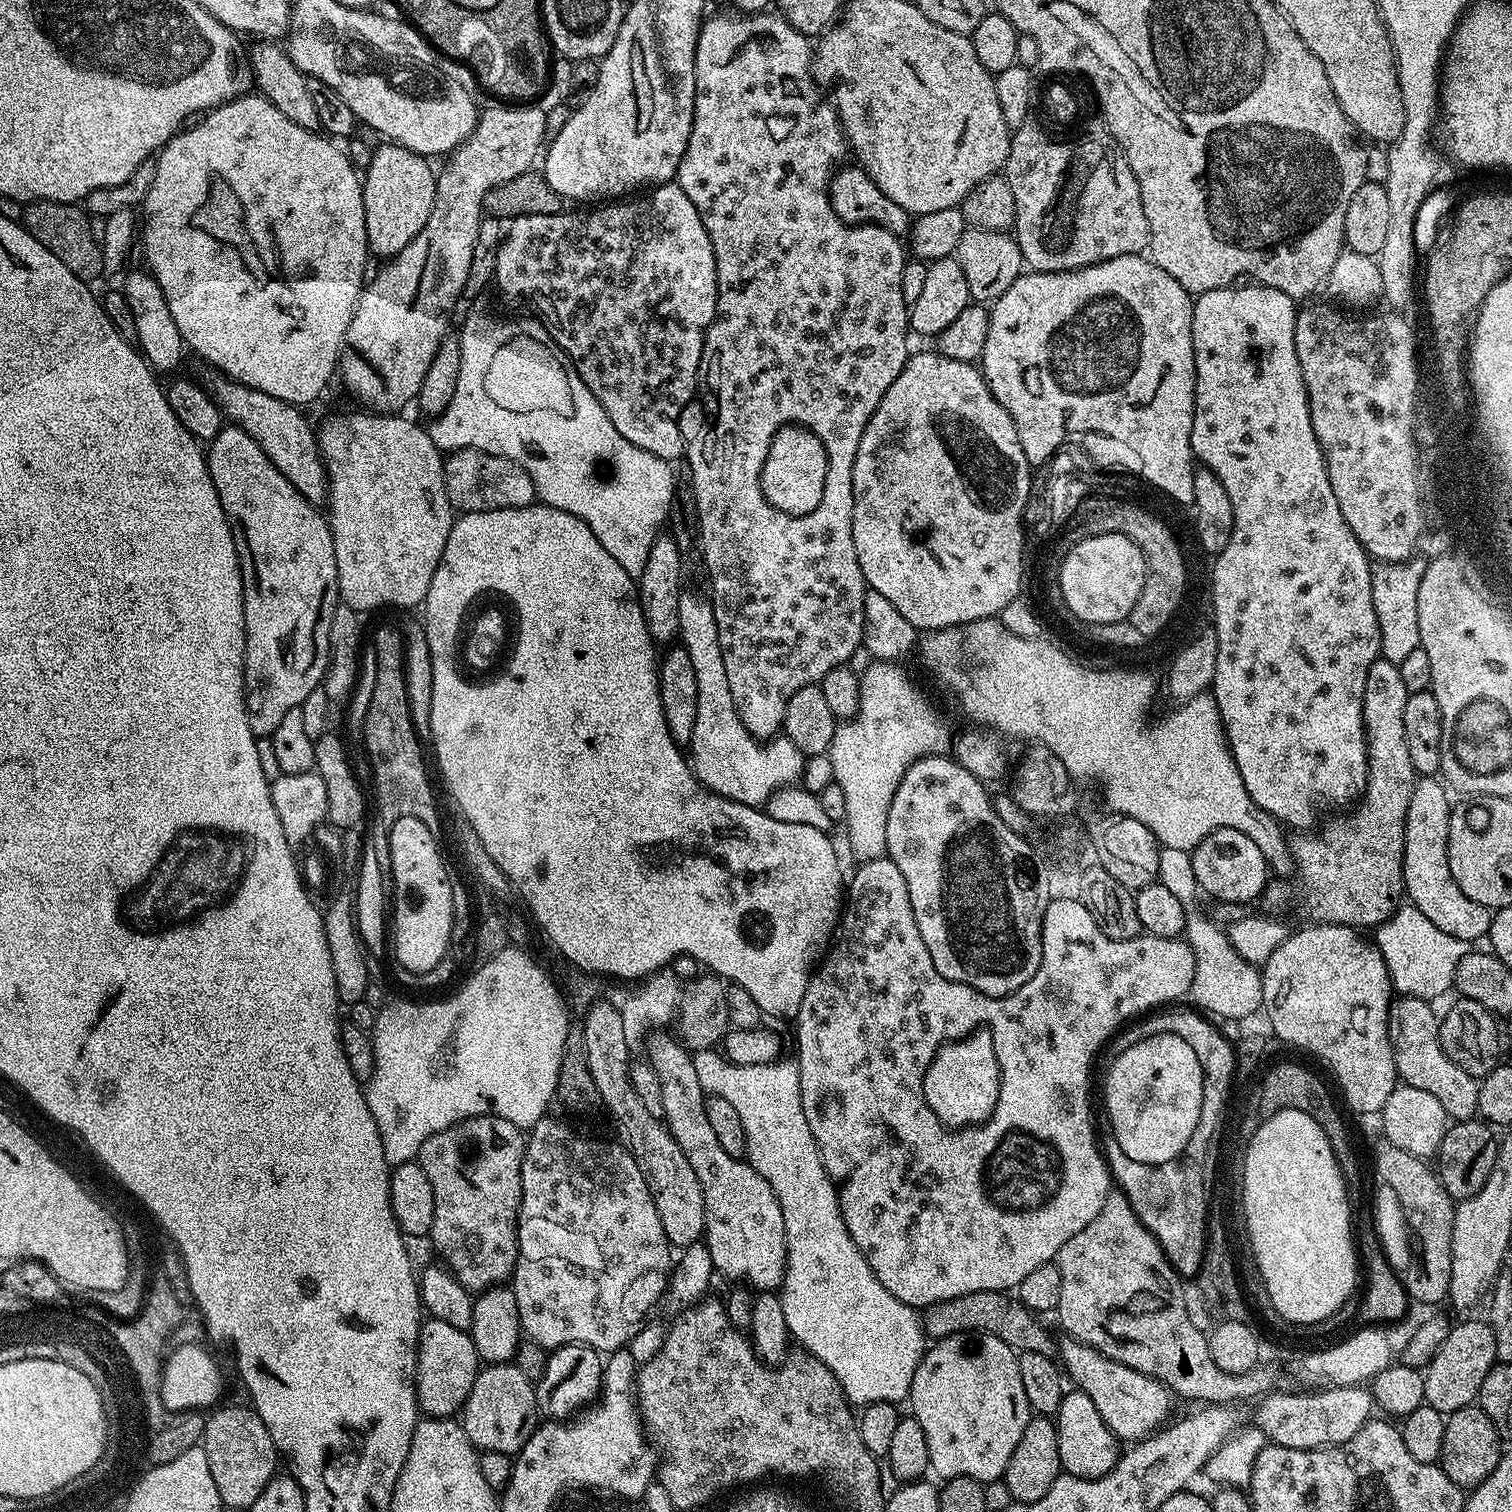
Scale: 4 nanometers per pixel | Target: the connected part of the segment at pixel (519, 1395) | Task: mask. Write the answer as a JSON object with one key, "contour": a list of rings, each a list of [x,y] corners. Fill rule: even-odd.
{"contour":[[[515,1362],[481,1367],[462,1409],[464,1433],[480,1452],[515,1454],[538,1426],[536,1389]]]}

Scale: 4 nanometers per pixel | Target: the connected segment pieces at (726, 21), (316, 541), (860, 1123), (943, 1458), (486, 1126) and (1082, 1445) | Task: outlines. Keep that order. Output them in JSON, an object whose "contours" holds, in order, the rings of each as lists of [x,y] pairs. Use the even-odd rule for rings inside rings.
{"contours":[[[[772,10],[751,14],[737,14],[735,11],[732,12],[720,12],[717,16],[709,15],[701,23],[698,42],[696,43],[696,101],[694,102],[692,133],[688,139],[688,145],[684,151],[684,157],[680,163],[678,173],[680,188],[686,190],[686,198],[690,198],[690,202],[694,202],[694,206],[702,218],[702,226],[706,226],[706,234],[710,234],[710,242],[712,243],[714,258],[716,259],[716,317],[712,319],[712,325],[708,327],[708,333],[704,339],[704,349],[702,350],[702,358],[700,359],[700,379],[698,381],[698,400],[704,403],[704,412],[708,415],[708,432],[702,433],[693,444],[691,441],[687,445],[686,461],[688,460],[688,468],[692,471],[690,491],[696,502],[698,548],[700,544],[700,552],[704,555],[704,568],[708,571],[709,582],[712,583],[713,595],[711,594],[710,601],[714,612],[714,620],[717,622],[718,642],[721,643],[722,661],[724,661],[726,666],[730,693],[733,695],[734,706],[737,707],[738,718],[741,719],[746,730],[752,736],[756,737],[756,739],[763,742],[773,739],[783,729],[786,706],[790,702],[790,698],[794,698],[794,694],[798,690],[802,690],[802,686],[819,684],[821,678],[826,674],[830,674],[830,670],[847,665],[851,661],[848,659],[855,654],[856,648],[858,652],[858,649],[861,647],[864,638],[864,593],[866,591],[866,585],[864,583],[864,575],[862,574],[862,566],[858,566],[858,554],[854,550],[854,534],[852,533],[852,515],[854,514],[854,454],[858,454],[858,442],[862,442],[862,434],[866,430],[866,426],[870,422],[870,418],[874,414],[878,402],[882,402],[886,390],[890,390],[890,382],[894,382],[894,378],[898,378],[898,374],[902,374],[904,363],[908,361],[910,355],[910,347],[908,348],[908,336],[910,337],[908,309],[910,305],[902,298],[902,270],[906,263],[906,248],[905,245],[904,248],[900,245],[903,244],[901,237],[894,235],[890,230],[880,228],[876,224],[843,224],[836,217],[832,209],[832,203],[828,197],[828,184],[832,181],[833,175],[841,163],[839,160],[843,158],[844,152],[847,153],[849,151],[849,147],[844,135],[844,129],[840,126],[840,117],[835,107],[831,103],[823,104],[820,101],[820,92],[816,89],[815,82],[812,81],[812,56],[814,60],[814,48],[813,45],[812,48],[808,45],[811,44],[809,37],[803,36],[790,21],[785,20],[783,16]],[[788,425],[799,425],[801,428],[813,432],[821,440],[822,446],[825,447],[825,452],[828,455],[828,476],[825,493],[822,494],[822,500],[817,508],[805,516],[778,514],[776,508],[764,497],[762,486],[760,485],[760,475],[762,474],[763,464],[766,462],[767,452],[770,450],[771,440],[780,428]]],[[[235,426],[221,427],[220,433],[207,445],[206,459],[210,478],[214,482],[214,490],[218,490],[218,498],[222,510],[228,519],[232,537],[236,543],[236,553],[240,559],[240,573],[244,583],[244,633],[246,633],[246,650],[244,651],[244,707],[248,710],[250,730],[257,738],[268,738],[274,730],[278,730],[278,722],[290,714],[290,710],[300,707],[300,704],[310,694],[310,690],[321,687],[324,672],[328,668],[328,635],[330,634],[330,618],[334,614],[340,594],[338,586],[338,562],[334,558],[334,538],[328,528],[328,521],[322,515],[317,505],[311,504],[307,498],[266,458],[262,446],[254,442],[246,430]]],[[[887,858],[866,860],[859,867],[860,869],[852,876],[852,885],[849,888],[847,885],[846,888],[846,903],[842,908],[842,932],[844,928],[844,937],[840,941],[837,939],[831,945],[830,951],[827,953],[829,956],[826,957],[827,955],[825,955],[823,957],[823,960],[825,959],[824,965],[822,965],[822,960],[819,967],[813,971],[812,981],[806,986],[806,998],[802,998],[802,1006],[798,1010],[796,1017],[794,1017],[794,1025],[796,1024],[796,1048],[800,1051],[798,1063],[800,1066],[802,1110],[806,1114],[806,1122],[816,1139],[816,1145],[820,1151],[824,1168],[828,1172],[828,1176],[833,1184],[836,1185],[836,1190],[840,1197],[840,1213],[846,1222],[846,1230],[850,1230],[850,1238],[854,1238],[858,1250],[862,1250],[862,1254],[866,1258],[870,1270],[874,1270],[878,1282],[882,1282],[882,1286],[886,1286],[886,1290],[890,1290],[890,1294],[894,1294],[894,1298],[898,1298],[898,1302],[909,1304],[911,1308],[923,1310],[932,1304],[946,1302],[950,1298],[958,1298],[959,1296],[974,1294],[975,1292],[1007,1293],[1009,1291],[1008,1288],[1012,1288],[1012,1290],[1019,1289],[1022,1278],[1026,1278],[1026,1274],[1038,1270],[1038,1266],[1053,1263],[1059,1257],[1062,1246],[1066,1246],[1066,1242],[1070,1242],[1070,1238],[1074,1238],[1074,1234],[1078,1234],[1078,1230],[1082,1230],[1082,1226],[1090,1226],[1090,1222],[1094,1222],[1094,1214],[1098,1214],[1098,1210],[1102,1210],[1102,1202],[1106,1202],[1106,1194],[1110,1191],[1108,1163],[1105,1160],[1105,1154],[1101,1149],[1101,1145],[1098,1143],[1098,1135],[1096,1136],[1095,1130],[1092,1129],[1092,1104],[1088,1101],[1088,1075],[1092,1072],[1092,1059],[1095,1058],[1096,1051],[1104,1043],[1107,1045],[1116,1036],[1118,1030],[1123,1029],[1133,1018],[1159,1009],[1161,1007],[1159,1004],[1166,1004],[1162,1006],[1171,1005],[1168,1004],[1171,1000],[1176,1000],[1179,996],[1187,997],[1191,993],[1192,983],[1194,982],[1194,954],[1192,953],[1192,947],[1188,945],[1187,939],[1184,938],[1171,940],[1170,938],[1158,938],[1157,936],[1149,936],[1147,934],[1141,934],[1129,940],[1115,940],[1106,934],[1102,934],[1098,922],[1094,922],[1094,918],[1090,918],[1090,910],[1086,910],[1086,906],[1082,906],[1080,899],[1072,897],[1071,900],[1068,896],[1057,895],[1055,898],[1049,900],[1046,906],[1046,914],[1042,918],[1042,962],[1038,966],[1034,978],[1030,978],[1030,982],[1026,982],[1021,988],[1014,990],[1008,996],[987,996],[970,986],[959,984],[953,980],[947,980],[946,978],[942,978],[942,974],[938,974],[938,970],[934,966],[934,958],[930,958],[930,950],[926,950],[926,942],[922,942],[922,934],[918,934],[918,922],[914,922],[914,910],[910,906],[910,890],[906,890],[906,878],[902,878],[902,870],[898,870],[898,866],[894,866],[894,862]],[[982,1032],[990,1036],[992,1056],[994,1056],[994,1062],[996,1062],[996,1094],[998,1094],[998,1100],[994,1100],[994,1102],[998,1106],[996,1106],[996,1112],[994,1112],[994,1120],[992,1122],[960,1122],[960,1124],[950,1124],[950,1122],[942,1120],[942,1116],[930,1104],[928,1094],[926,1094],[926,1076],[934,1068],[934,1064],[936,1064],[938,1056],[942,1054],[942,1050],[946,1050],[950,1046],[956,1046],[956,1036],[958,1034],[964,1036],[964,1042],[966,1042],[966,1038],[970,1040],[972,1034],[976,1036],[976,1034],[982,1034]]],[[[961,1334],[958,1336],[947,1336],[944,1340],[937,1340],[925,1351],[924,1357],[920,1359],[918,1370],[914,1370],[914,1382],[910,1393],[911,1415],[916,1417],[916,1421],[922,1426],[922,1434],[926,1434],[926,1446],[928,1447],[928,1463],[931,1471],[937,1472],[940,1478],[951,1478],[953,1476],[965,1476],[966,1478],[974,1478],[981,1482],[989,1480],[1001,1479],[1006,1470],[1006,1466],[1010,1462],[1010,1454],[1014,1454],[1014,1450],[1018,1446],[1018,1442],[1022,1438],[1022,1434],[1026,1430],[1029,1420],[1033,1419],[1034,1413],[1032,1407],[1028,1405],[1026,1398],[1026,1386],[1022,1386],[1022,1374],[1020,1373],[1020,1361],[1015,1348],[1006,1346],[1006,1342],[1002,1342],[993,1336],[985,1336],[983,1334]]],[[[482,1115],[459,1120],[454,1126],[426,1138],[422,1142],[418,1163],[430,1178],[434,1190],[434,1222],[430,1241],[439,1259],[456,1280],[471,1294],[503,1285],[516,1267],[516,1221],[520,1215],[522,1194],[522,1158],[526,1136],[506,1118]]],[[[1079,1390],[1065,1391],[1060,1399],[1060,1409],[1054,1414],[1054,1423],[1058,1434],[1060,1466],[1067,1475],[1097,1480],[1112,1471],[1122,1455],[1122,1448],[1106,1422],[1102,1422],[1102,1414],[1098,1414],[1087,1394]]]]}

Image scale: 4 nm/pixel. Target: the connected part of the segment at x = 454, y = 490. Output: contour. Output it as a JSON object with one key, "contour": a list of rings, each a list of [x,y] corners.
{"contour":[[[460,448],[456,452],[447,453],[444,461],[444,485],[453,509],[460,514],[521,508],[530,506],[537,499],[534,482],[530,474],[522,470],[522,466],[513,460],[473,448]]]}

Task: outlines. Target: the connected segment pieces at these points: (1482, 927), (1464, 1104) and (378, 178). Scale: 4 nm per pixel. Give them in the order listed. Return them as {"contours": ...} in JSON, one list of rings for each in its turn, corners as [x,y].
{"contours":[[[[1425,776],[1417,779],[1414,790],[1410,794],[1410,806],[1406,810],[1404,823],[1404,896],[1412,899],[1409,900],[1411,907],[1422,910],[1422,914],[1426,914],[1426,918],[1430,918],[1430,922],[1434,922],[1434,926],[1438,926],[1438,930],[1444,931],[1445,934],[1469,942],[1483,941],[1492,925],[1493,913],[1486,906],[1474,902],[1474,898],[1466,898],[1466,894],[1458,890],[1458,882],[1454,882],[1454,874],[1450,874],[1448,835],[1450,814],[1454,804],[1453,801],[1448,801],[1447,791],[1449,792],[1449,789],[1436,776]]],[[[1413,996],[1393,999],[1388,1008],[1388,1031],[1395,1054],[1399,1079],[1410,1087],[1419,1088],[1438,1098],[1447,1117],[1453,1121],[1473,1119],[1477,1115],[1479,1081],[1458,1066],[1441,1048],[1439,1017],[1429,1001]]],[[[381,143],[381,148],[368,160],[368,169],[362,172],[364,213],[368,251],[373,257],[396,256],[419,234],[430,218],[436,197],[437,173],[427,159],[411,152],[401,144]]]]}

